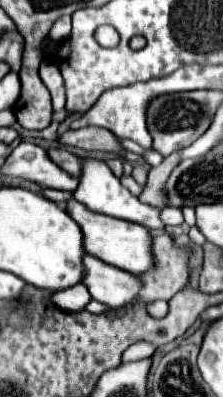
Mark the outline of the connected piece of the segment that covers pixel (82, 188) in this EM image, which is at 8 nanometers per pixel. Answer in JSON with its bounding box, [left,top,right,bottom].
[73,157,163,229]

